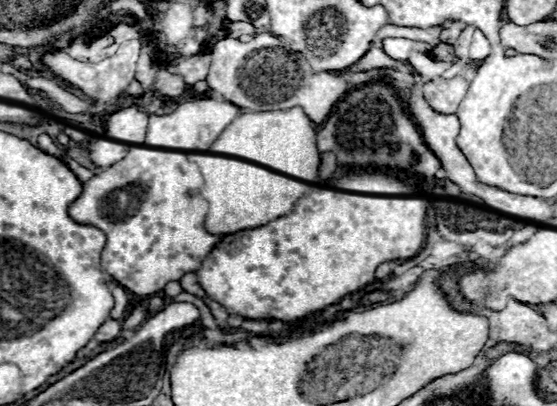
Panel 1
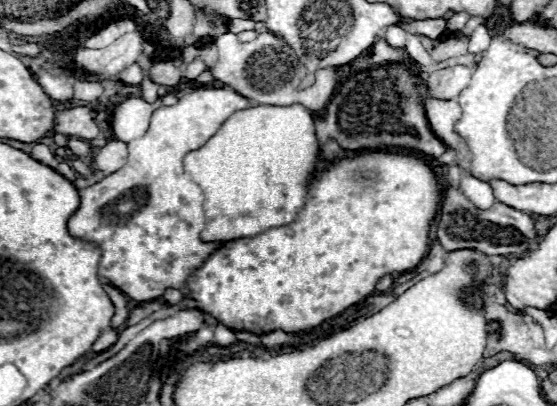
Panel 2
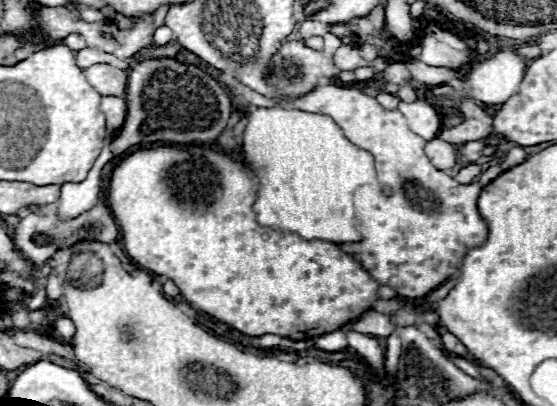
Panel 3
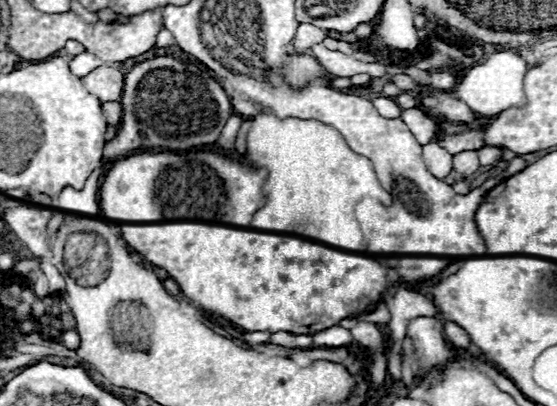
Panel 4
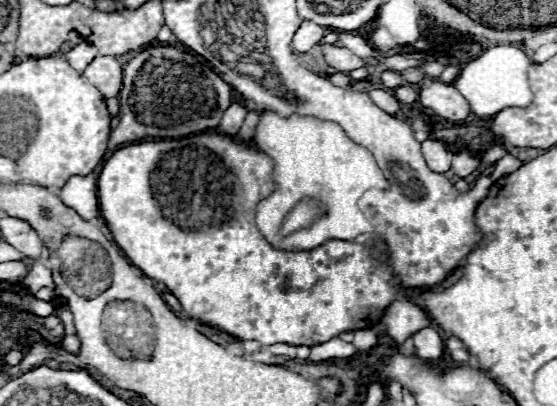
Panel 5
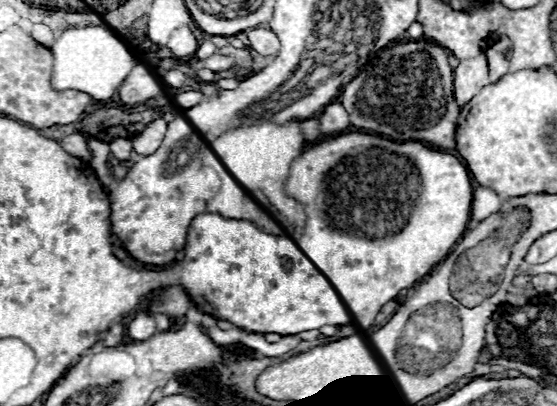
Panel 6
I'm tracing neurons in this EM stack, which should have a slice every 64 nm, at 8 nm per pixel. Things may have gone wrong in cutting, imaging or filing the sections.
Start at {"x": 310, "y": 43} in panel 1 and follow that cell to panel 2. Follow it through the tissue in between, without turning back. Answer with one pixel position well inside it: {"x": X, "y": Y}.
{"x": 319, "y": 12}

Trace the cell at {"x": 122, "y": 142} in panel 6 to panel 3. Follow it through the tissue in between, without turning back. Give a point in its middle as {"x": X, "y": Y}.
{"x": 470, "y": 152}

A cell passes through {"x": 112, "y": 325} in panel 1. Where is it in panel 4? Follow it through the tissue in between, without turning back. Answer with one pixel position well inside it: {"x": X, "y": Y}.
{"x": 456, "y": 336}

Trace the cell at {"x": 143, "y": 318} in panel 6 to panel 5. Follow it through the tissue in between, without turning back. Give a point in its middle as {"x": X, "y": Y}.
{"x": 427, "y": 345}

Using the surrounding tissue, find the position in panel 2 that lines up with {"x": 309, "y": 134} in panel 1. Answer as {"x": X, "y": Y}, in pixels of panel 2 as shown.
{"x": 311, "y": 125}

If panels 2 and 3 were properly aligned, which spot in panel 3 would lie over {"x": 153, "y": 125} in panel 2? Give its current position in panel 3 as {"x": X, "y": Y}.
{"x": 403, "y": 125}

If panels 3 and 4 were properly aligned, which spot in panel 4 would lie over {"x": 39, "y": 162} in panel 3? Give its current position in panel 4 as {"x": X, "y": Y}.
{"x": 38, "y": 168}

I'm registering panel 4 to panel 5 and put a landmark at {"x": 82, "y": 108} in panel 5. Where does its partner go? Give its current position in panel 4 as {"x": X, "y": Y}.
{"x": 81, "y": 114}

